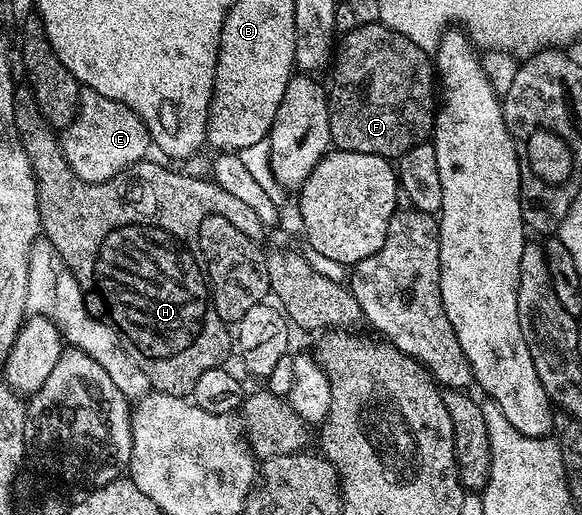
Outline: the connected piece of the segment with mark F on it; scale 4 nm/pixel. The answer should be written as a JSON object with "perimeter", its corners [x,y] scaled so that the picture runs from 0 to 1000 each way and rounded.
{"perimeter":[[[651,43],[644,47],[613,45],[608,58],[593,62],[582,72],[574,95],[574,115],[567,124],[569,140],[570,165],[565,161],[560,171],[564,183],[564,219],[567,221],[567,260],[570,262],[572,282],[582,293],[686,307],[696,303],[711,283],[730,278],[741,266],[753,216],[753,148],[746,138],[744,111],[737,103],[727,101],[711,82],[704,82],[704,74],[684,66],[675,54],[667,54]]]}

